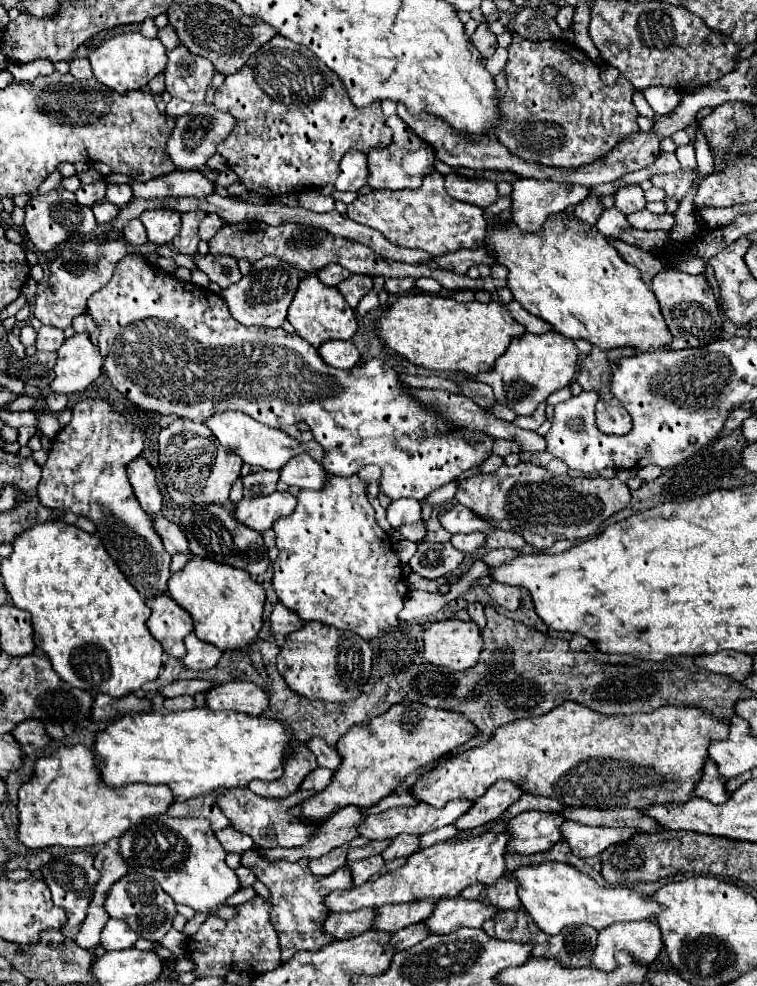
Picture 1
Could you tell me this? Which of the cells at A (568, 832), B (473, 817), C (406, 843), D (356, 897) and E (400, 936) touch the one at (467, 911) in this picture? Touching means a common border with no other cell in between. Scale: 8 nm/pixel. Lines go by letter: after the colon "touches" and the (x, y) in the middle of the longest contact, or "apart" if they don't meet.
A: apart
B: apart
C: apart
D: touches (447, 897)
E: touches (425, 928)

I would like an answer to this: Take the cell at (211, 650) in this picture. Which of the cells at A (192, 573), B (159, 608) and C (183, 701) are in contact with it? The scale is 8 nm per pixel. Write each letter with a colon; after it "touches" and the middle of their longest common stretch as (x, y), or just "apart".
A: touches (207, 642)
B: touches (185, 645)
C: apart

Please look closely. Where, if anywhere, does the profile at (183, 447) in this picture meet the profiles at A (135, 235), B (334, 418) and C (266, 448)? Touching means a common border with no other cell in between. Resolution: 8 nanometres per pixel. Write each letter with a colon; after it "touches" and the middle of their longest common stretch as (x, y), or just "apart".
A: apart
B: touches (188, 419)
C: touches (222, 444)

